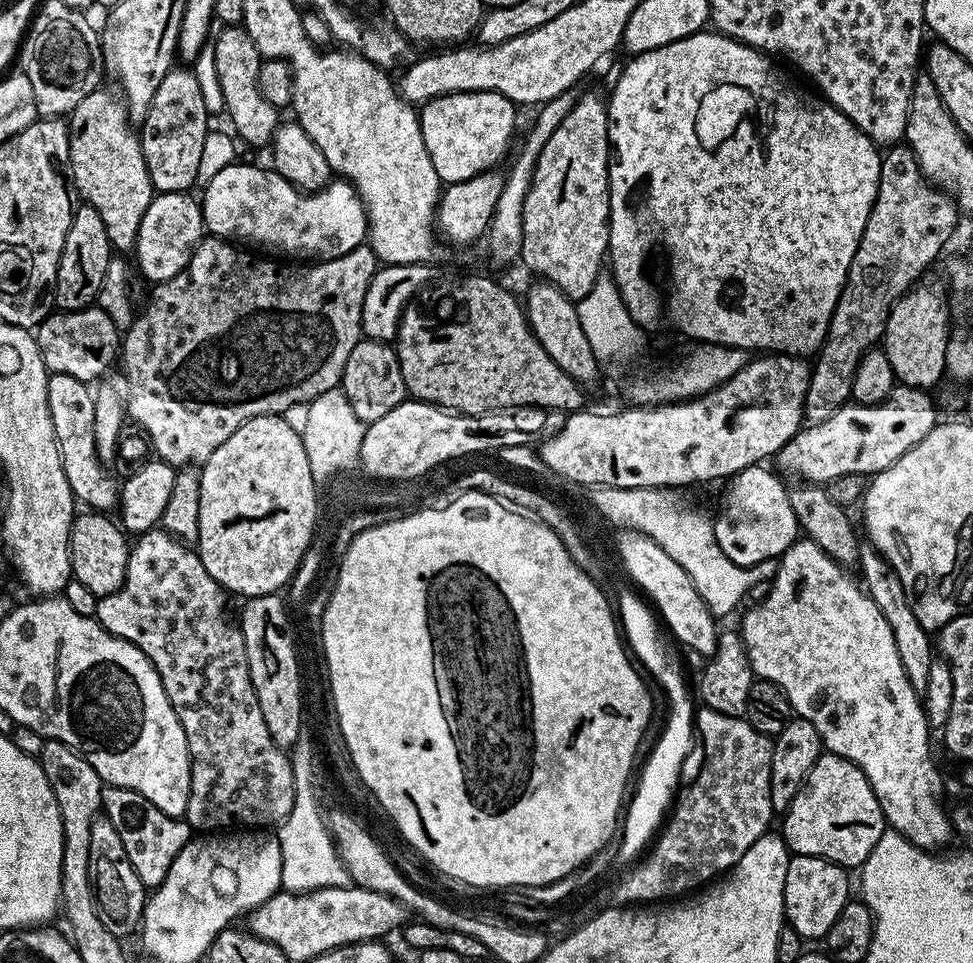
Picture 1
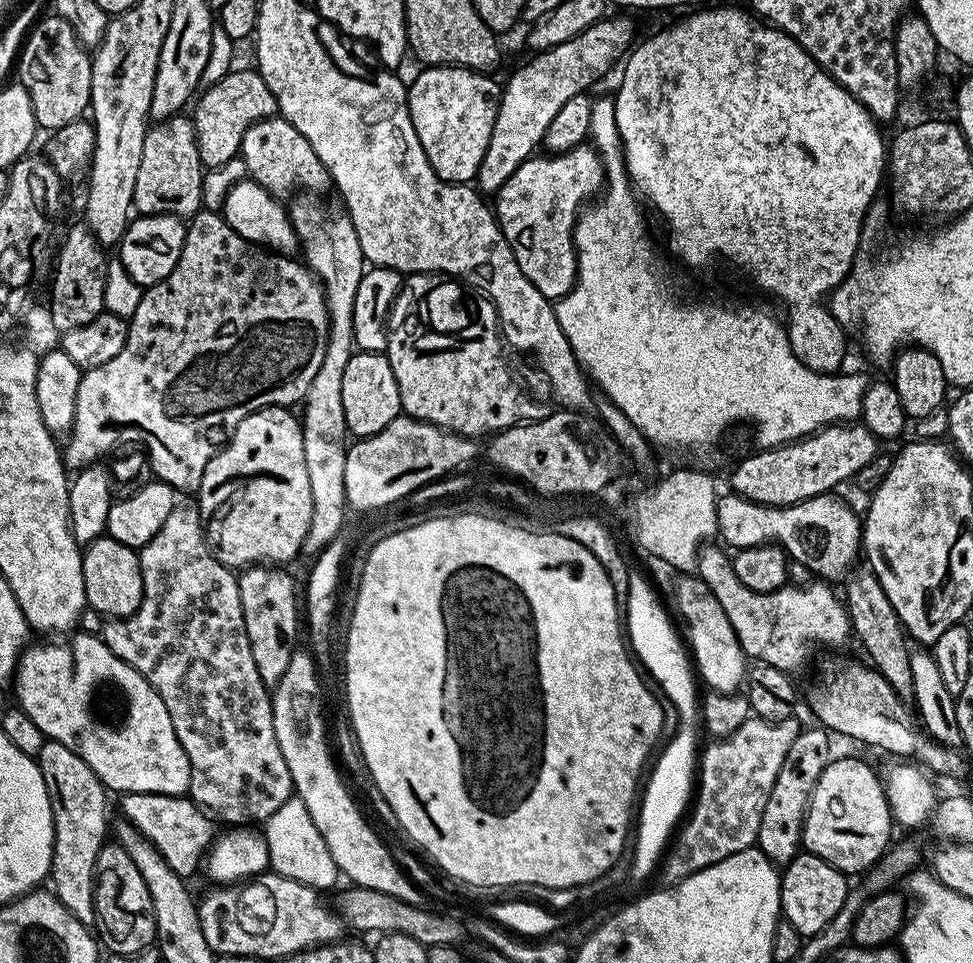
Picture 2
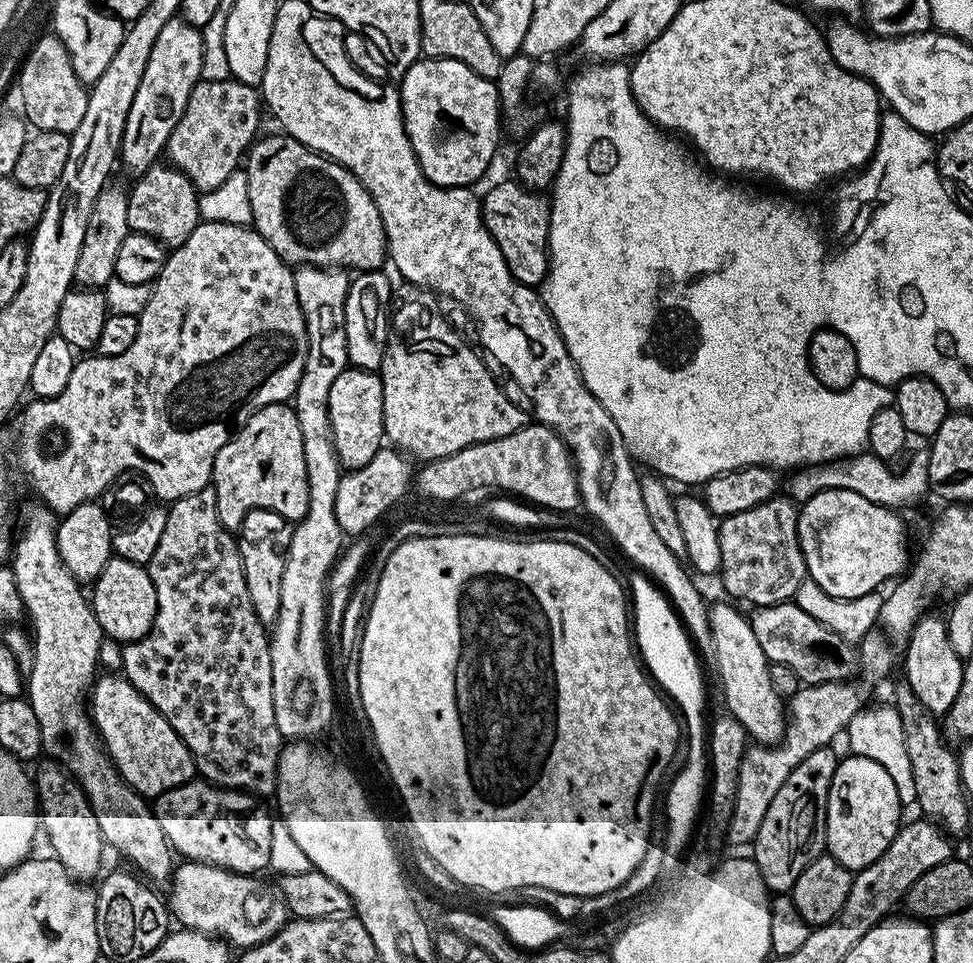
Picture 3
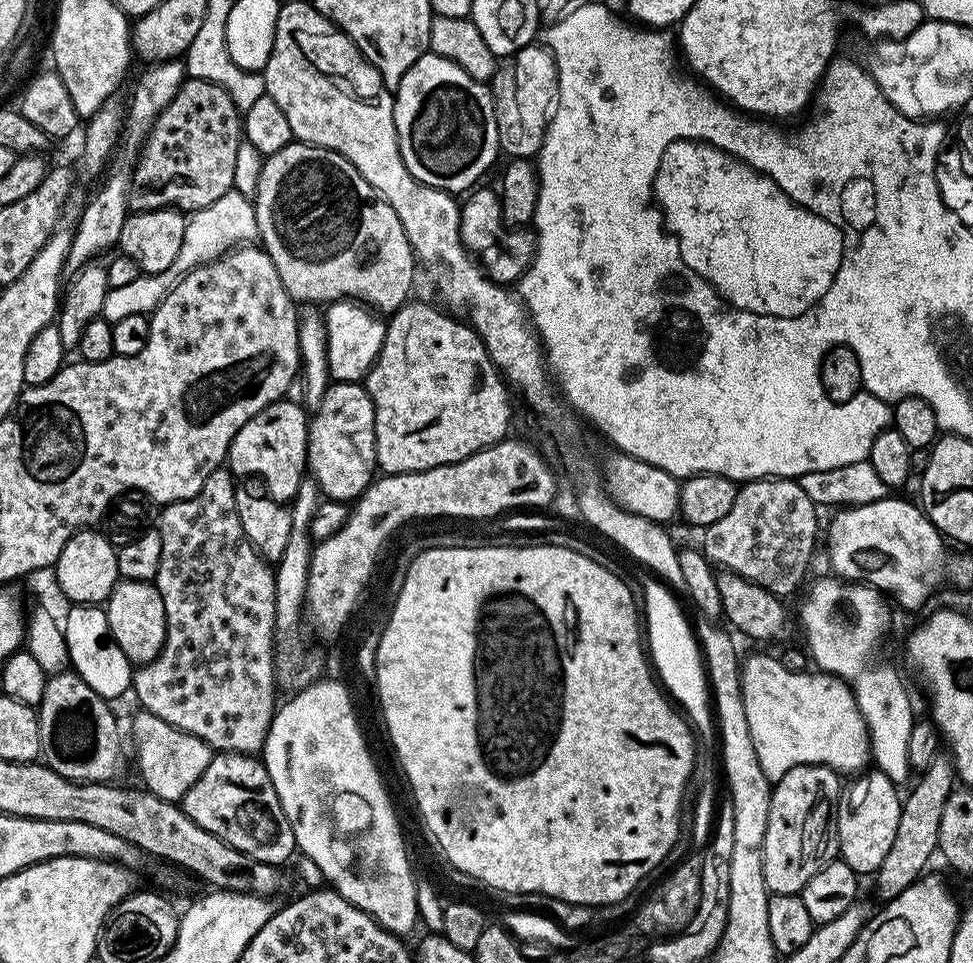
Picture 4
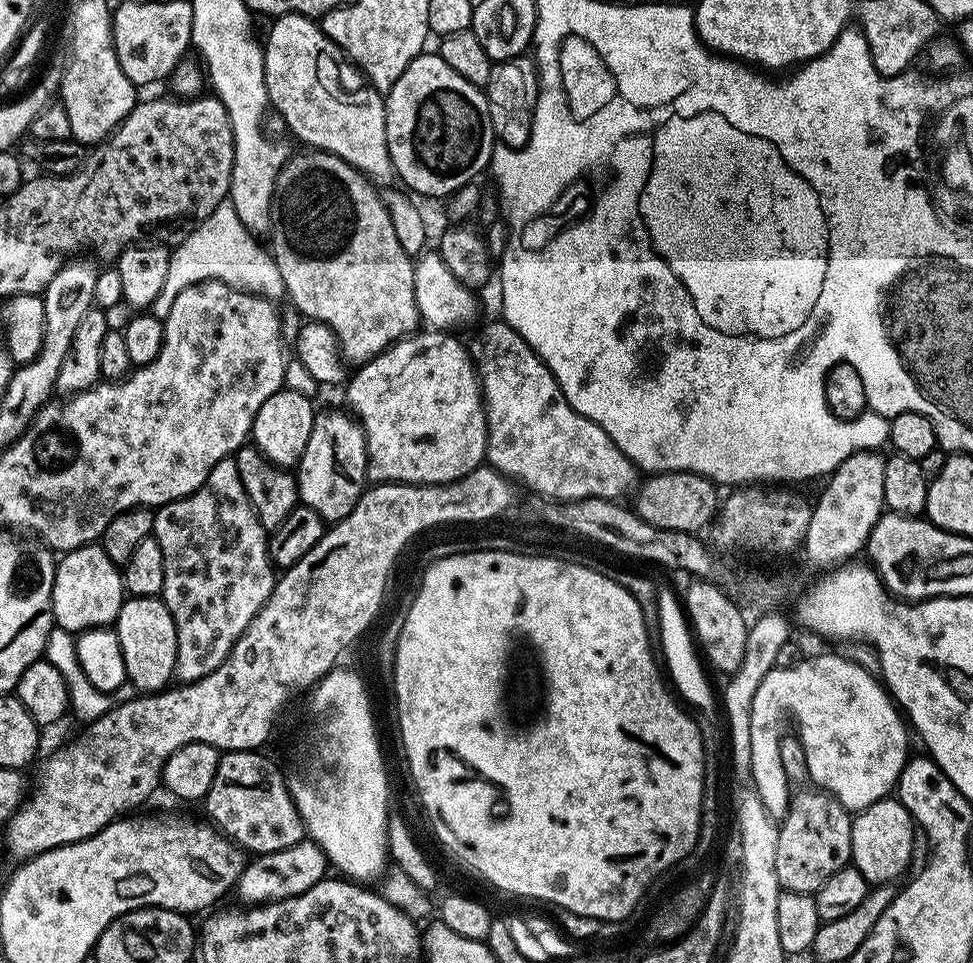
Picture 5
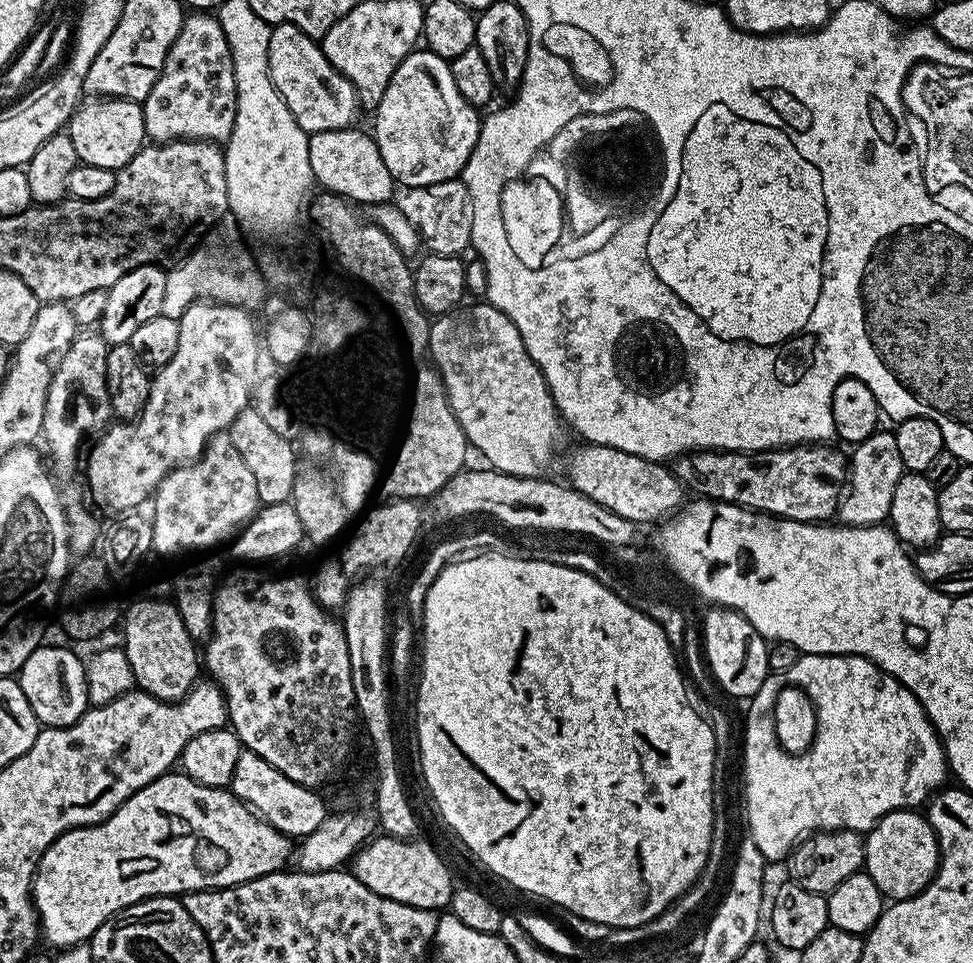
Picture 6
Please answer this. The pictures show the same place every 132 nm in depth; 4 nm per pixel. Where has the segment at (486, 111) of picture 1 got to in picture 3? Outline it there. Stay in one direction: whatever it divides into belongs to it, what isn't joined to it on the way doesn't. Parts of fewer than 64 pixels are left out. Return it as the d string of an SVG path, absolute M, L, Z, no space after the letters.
M421 58L412 64L404 75L403 80L399 81L398 91L400 93L400 109L404 111L404 129L410 138L410 146L420 163L420 169L426 174L426 178L432 184L437 184L440 188L463 188L465 186L475 185L475 180L483 174L488 168L488 163L492 160L492 155L496 152L496 139L502 132L502 109L500 106L500 94L496 91L496 85L493 81L482 78L457 60L434 60L431 58Z

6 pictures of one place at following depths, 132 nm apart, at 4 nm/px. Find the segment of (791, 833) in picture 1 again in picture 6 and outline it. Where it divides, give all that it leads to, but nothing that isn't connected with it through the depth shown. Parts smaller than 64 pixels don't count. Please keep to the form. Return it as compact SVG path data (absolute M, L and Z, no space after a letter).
M905 810L886 814L872 827L871 832L867 833L864 842L863 871L867 872L870 878L874 878L874 886L878 886L878 890L889 901L895 902L917 896L936 877L936 867L939 864L940 847L936 835L930 822L919 811Z

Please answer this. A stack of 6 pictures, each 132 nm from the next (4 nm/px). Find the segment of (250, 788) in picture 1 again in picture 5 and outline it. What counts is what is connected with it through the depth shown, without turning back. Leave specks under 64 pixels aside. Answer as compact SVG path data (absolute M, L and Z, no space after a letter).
M232 458L218 462L194 494L160 505L155 514L152 530L158 546L162 546L162 562L166 570L162 599L170 610L170 618L174 618L176 631L175 679L180 684L193 684L226 662L246 626L250 626L258 610L262 610L270 598L278 576L268 557L269 533L262 526L242 486L238 466Z

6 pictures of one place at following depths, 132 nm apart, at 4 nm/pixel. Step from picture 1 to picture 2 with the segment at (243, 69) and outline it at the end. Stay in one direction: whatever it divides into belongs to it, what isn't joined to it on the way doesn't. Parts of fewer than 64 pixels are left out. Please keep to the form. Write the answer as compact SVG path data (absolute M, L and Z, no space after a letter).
M279 114L268 120L259 120L257 124L250 126L250 130L246 130L238 156L243 160L251 180L277 198L288 195L291 197L300 189L316 190L312 188L329 187L330 184L326 166L320 161L318 154L314 154L310 142L306 142L306 138L302 138L298 130L294 130L292 123Z

